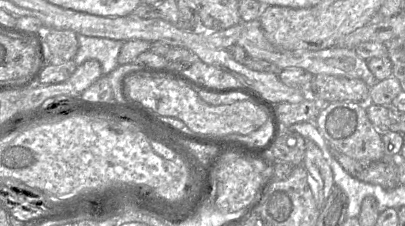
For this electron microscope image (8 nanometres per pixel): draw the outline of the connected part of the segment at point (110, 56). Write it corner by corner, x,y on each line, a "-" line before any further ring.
77,34
78,51
73,58
77,66
88,60
100,63
102,74
108,75
118,66
118,55
124,42

